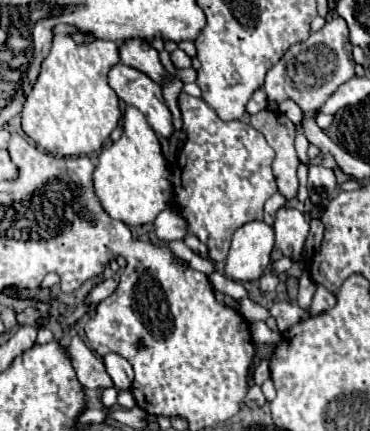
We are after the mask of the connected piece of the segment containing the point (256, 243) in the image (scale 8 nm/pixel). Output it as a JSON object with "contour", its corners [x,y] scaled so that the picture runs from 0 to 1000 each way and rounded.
{"contour":[[[678,513],[630,541],[608,638],[630,652],[695,652],[727,619],[743,545],[711,513]]]}

